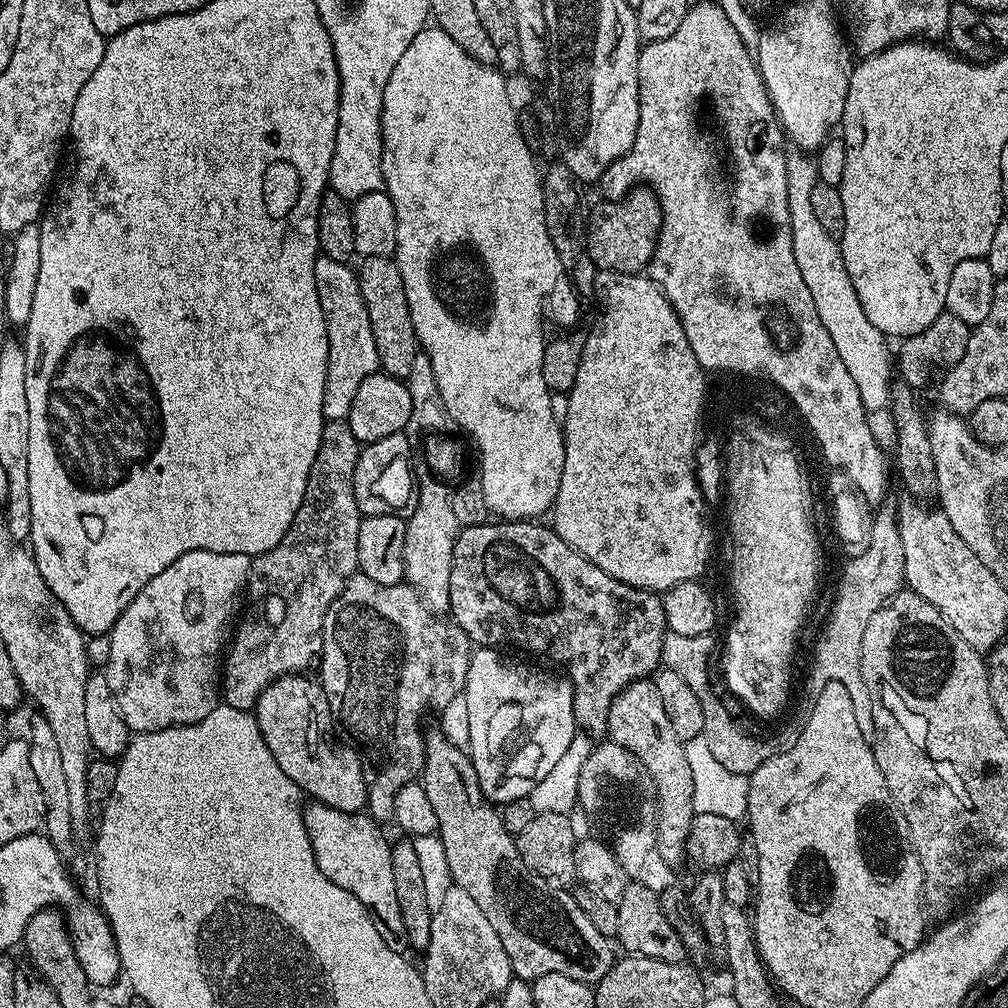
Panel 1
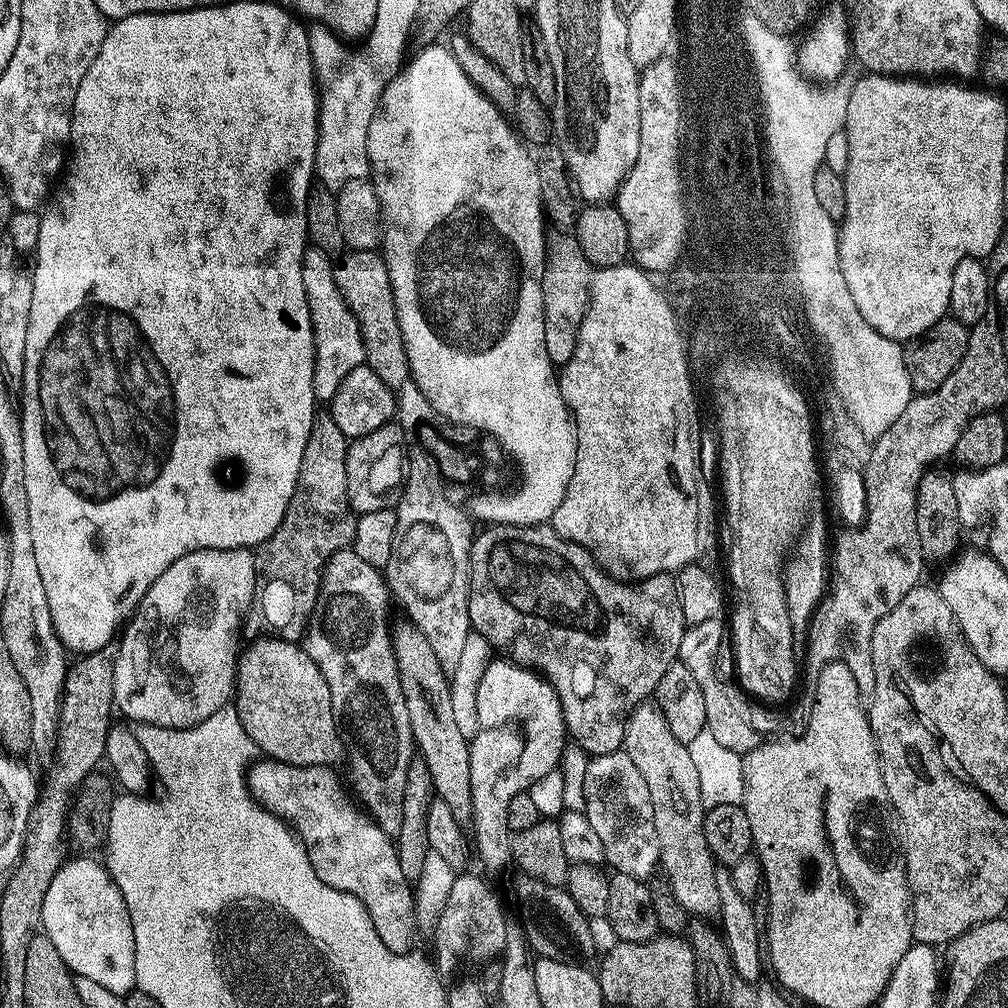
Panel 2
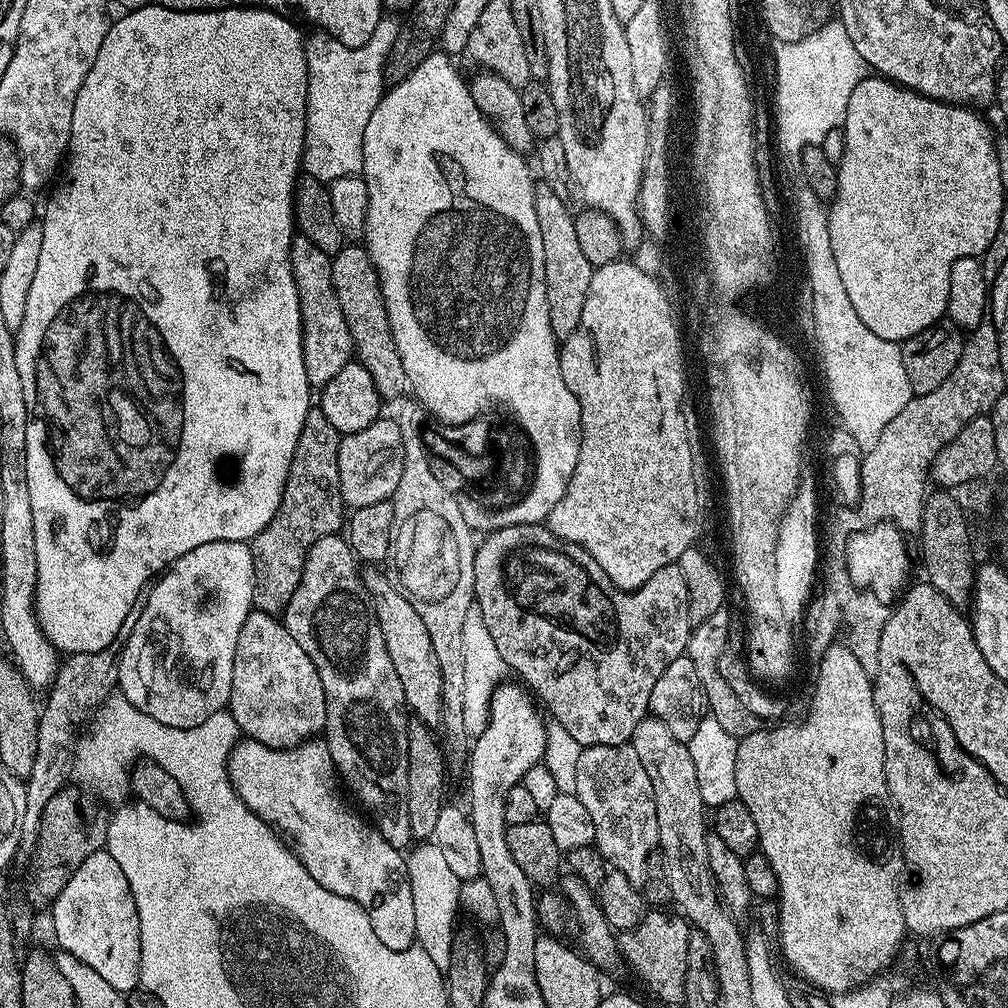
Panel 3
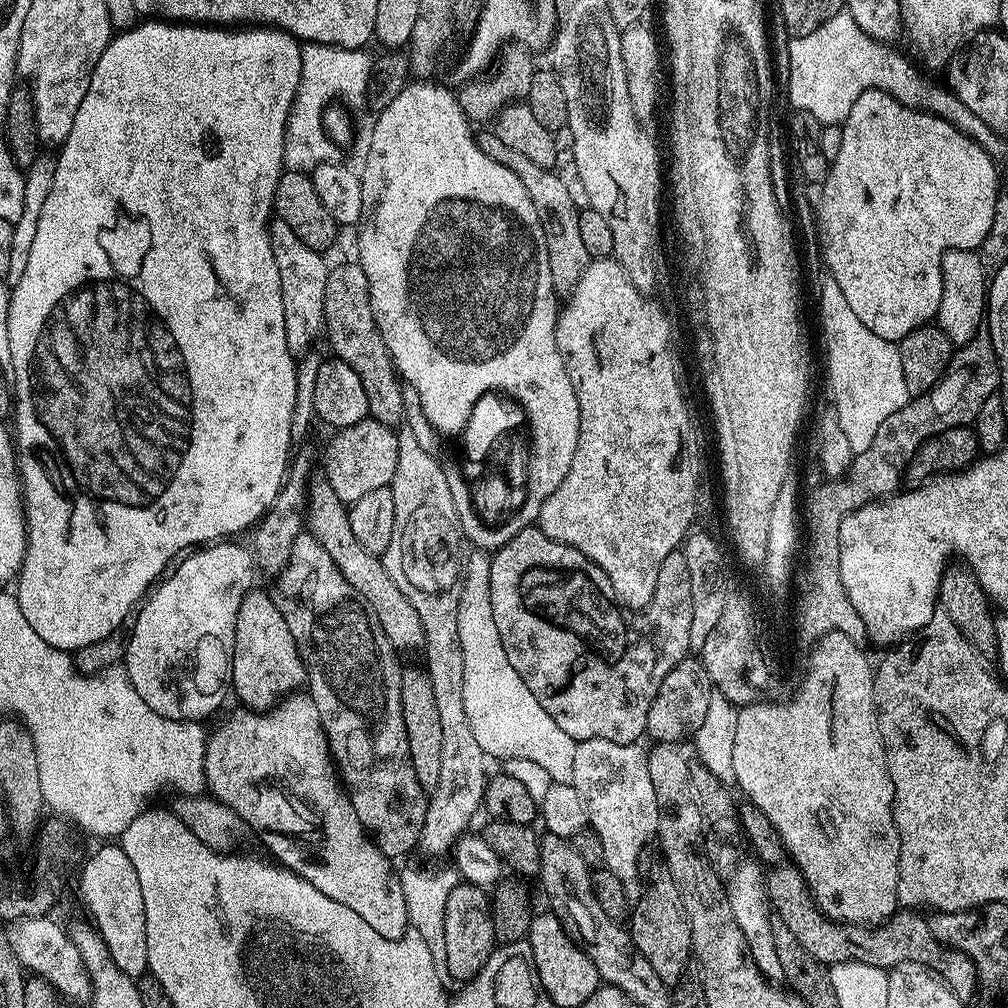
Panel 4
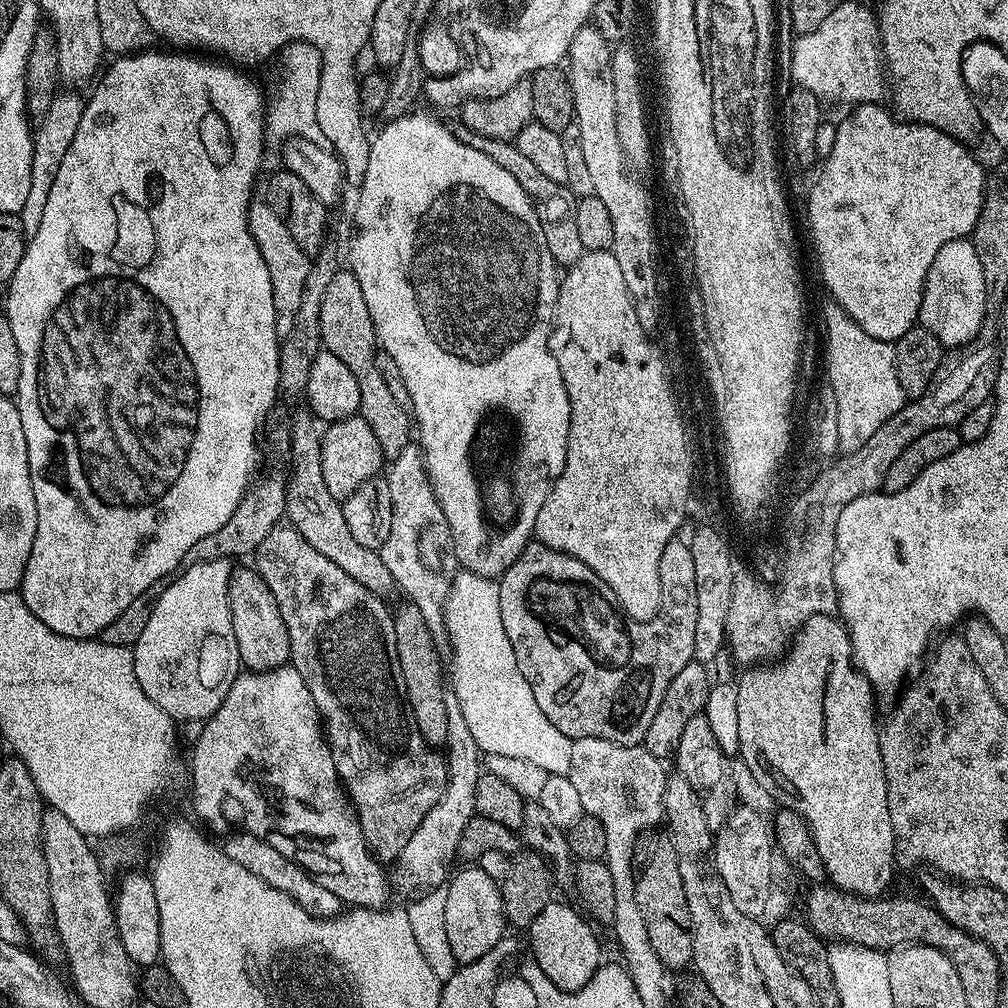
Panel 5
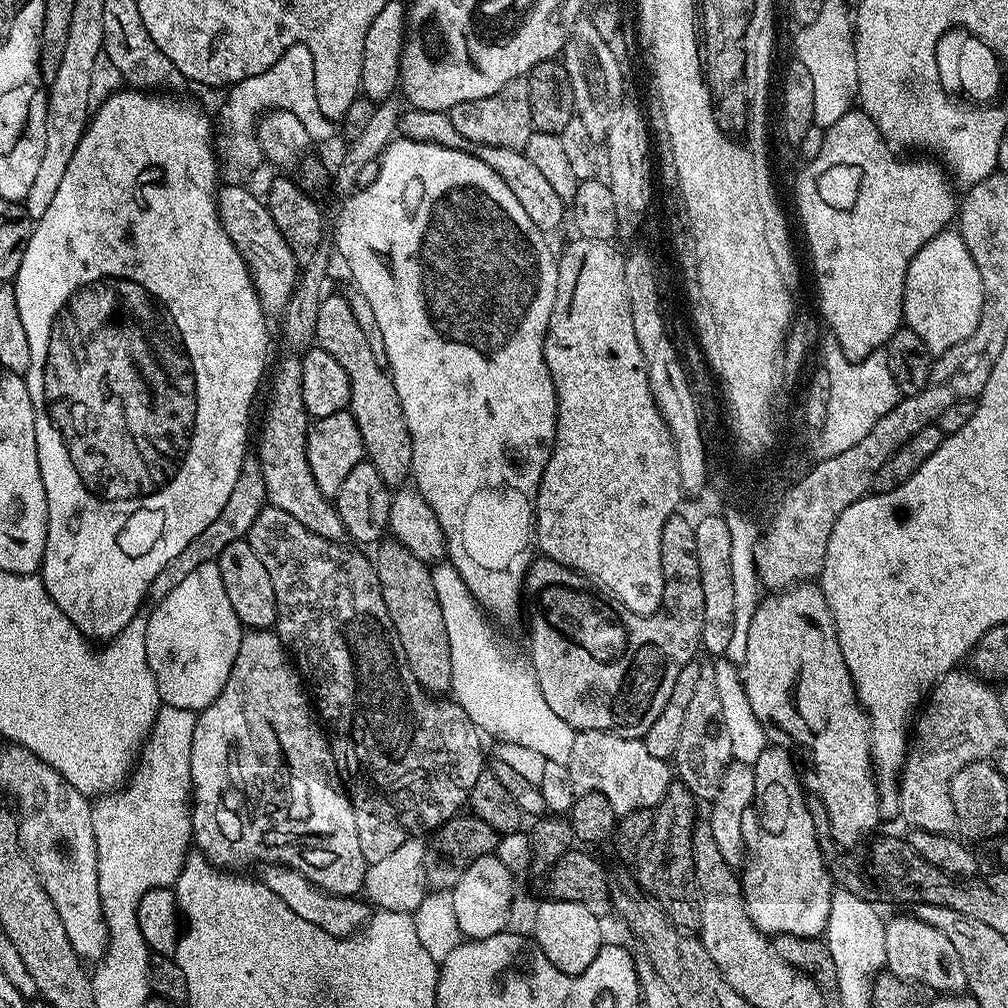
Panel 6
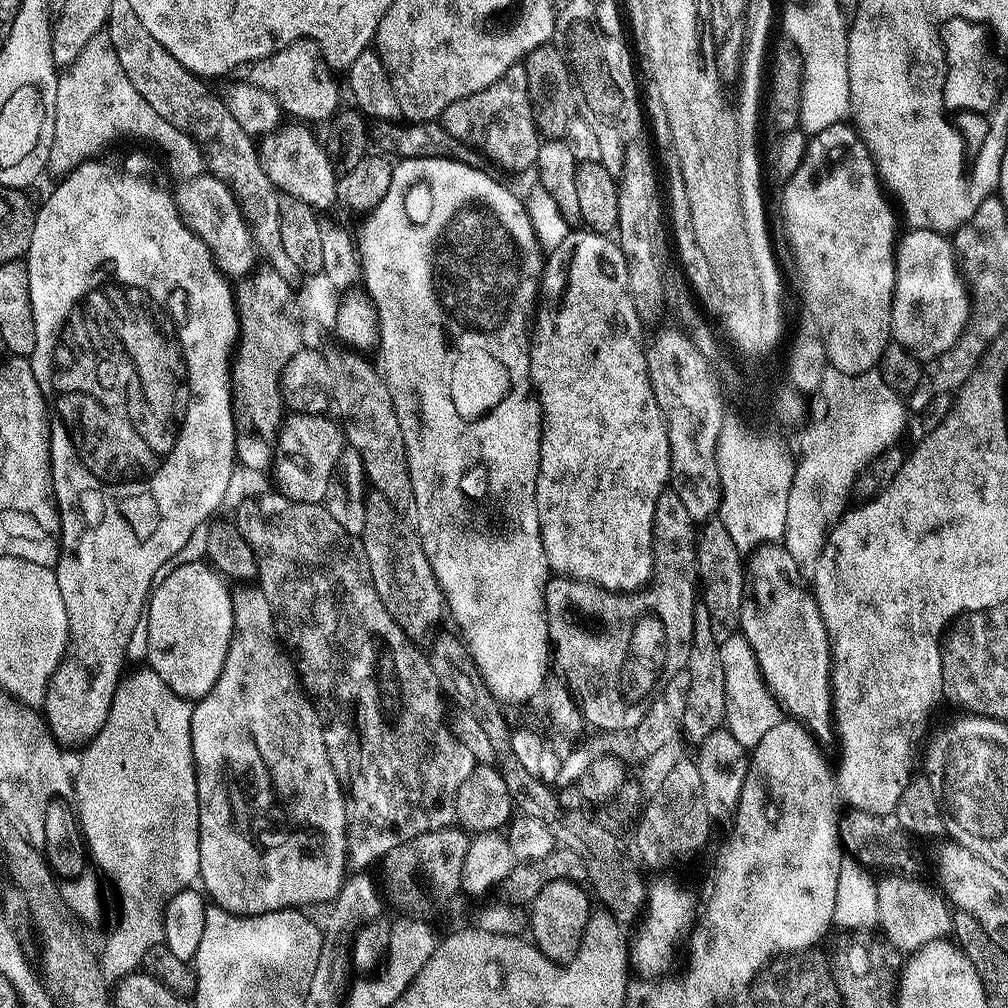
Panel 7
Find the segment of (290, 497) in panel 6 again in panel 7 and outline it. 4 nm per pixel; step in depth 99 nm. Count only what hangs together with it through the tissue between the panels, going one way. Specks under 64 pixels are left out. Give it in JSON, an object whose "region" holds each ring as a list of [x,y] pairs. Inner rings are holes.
{"region":[[[275,270],[267,271],[268,272],[262,273],[261,276],[253,275],[251,277],[253,280],[250,281],[249,284],[244,284],[241,286],[241,288],[237,287],[234,292],[236,297],[236,307],[239,315],[242,317],[242,344],[244,340],[244,353],[242,353],[240,356],[240,364],[238,356],[238,363],[235,365],[234,375],[232,378],[232,397],[234,399],[232,413],[236,418],[236,458],[241,465],[244,463],[245,466],[248,467],[252,472],[264,472],[268,467],[269,471],[269,469],[273,467],[274,457],[278,452],[278,437],[280,435],[281,427],[286,419],[286,392],[282,387],[282,377],[284,375],[284,371],[286,370],[286,366],[294,358],[294,354],[298,354],[298,350],[302,347],[305,347],[306,344],[306,340],[304,340],[304,320],[302,317],[300,317],[300,304],[298,301],[296,301],[296,296],[294,293],[292,293],[291,286],[288,285],[291,284],[289,277],[284,276],[282,273]]]}

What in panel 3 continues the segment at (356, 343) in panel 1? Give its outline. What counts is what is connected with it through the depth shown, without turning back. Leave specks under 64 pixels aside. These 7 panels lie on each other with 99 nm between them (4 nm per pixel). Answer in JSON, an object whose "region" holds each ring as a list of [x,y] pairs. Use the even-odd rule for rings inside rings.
{"region":[[[299,234],[292,238],[292,273],[298,286],[300,313],[302,314],[302,330],[304,341],[304,361],[306,362],[306,378],[313,389],[319,390],[342,370],[342,366],[353,363],[354,349],[350,326],[346,326],[346,318],[342,314],[342,306],[338,306],[338,294],[334,294],[332,281],[332,256],[318,250],[310,238]]]}

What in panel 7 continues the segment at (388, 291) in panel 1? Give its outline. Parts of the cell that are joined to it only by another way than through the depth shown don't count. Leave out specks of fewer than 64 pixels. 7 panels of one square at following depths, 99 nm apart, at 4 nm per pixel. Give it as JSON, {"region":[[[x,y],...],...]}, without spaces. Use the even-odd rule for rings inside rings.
{"region":[[[355,350],[331,353],[332,374],[336,378],[335,395],[338,408],[344,414],[342,427],[347,443],[358,454],[368,474],[368,483],[390,502],[390,506],[408,510],[416,503],[414,486],[410,482],[410,466],[406,458],[406,442],[402,438],[402,426],[398,426],[398,414],[394,410],[388,382],[381,369],[367,360],[367,355]]]}

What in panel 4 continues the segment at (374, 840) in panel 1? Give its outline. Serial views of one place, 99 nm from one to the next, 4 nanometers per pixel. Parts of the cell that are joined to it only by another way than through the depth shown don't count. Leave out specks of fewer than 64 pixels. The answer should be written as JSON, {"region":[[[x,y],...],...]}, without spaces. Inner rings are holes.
{"region":[[[286,696],[270,714],[239,711],[209,735],[207,791],[238,813],[249,829],[268,832],[268,848],[283,867],[309,880],[326,898],[350,906],[382,938],[402,939],[410,925],[399,871],[365,832],[342,787],[311,696]]]}

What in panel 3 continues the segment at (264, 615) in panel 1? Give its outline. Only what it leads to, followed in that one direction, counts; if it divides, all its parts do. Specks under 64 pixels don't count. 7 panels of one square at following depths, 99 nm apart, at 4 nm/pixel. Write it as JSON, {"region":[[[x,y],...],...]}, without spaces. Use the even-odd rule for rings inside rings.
{"region":[[[320,407],[308,409],[306,422],[302,422],[302,434],[298,434],[298,446],[294,446],[282,502],[274,518],[270,518],[267,526],[250,542],[256,571],[254,604],[259,611],[276,614],[283,610],[298,590],[308,551],[320,538],[335,536],[345,527],[346,505],[338,478],[341,435]]]}

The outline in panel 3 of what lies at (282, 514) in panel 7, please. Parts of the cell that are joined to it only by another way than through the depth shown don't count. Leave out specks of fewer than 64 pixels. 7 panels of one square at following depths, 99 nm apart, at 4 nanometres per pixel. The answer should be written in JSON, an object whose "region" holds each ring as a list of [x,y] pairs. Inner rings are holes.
{"region":[[[343,535],[320,538],[308,551],[298,590],[283,608],[282,619],[286,630],[294,634],[294,642],[310,654],[310,662],[314,662],[318,678],[322,678],[322,690],[326,690],[326,726],[322,736],[339,779],[349,793],[352,791],[360,799],[359,807],[370,817],[382,838],[386,838],[390,846],[404,850],[413,843],[406,808],[406,746],[410,716],[404,703],[402,682],[398,682],[394,662],[390,662],[390,654],[386,654],[386,642],[382,642],[382,630],[361,572],[361,565]]]}

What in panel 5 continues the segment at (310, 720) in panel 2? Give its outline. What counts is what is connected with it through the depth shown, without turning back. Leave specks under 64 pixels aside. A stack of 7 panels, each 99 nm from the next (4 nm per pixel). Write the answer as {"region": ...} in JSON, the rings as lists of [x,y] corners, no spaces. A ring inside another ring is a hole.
{"region":[[[237,567],[233,571],[228,601],[241,665],[250,672],[269,672],[271,668],[285,667],[290,660],[290,634],[286,634],[286,622],[282,622],[282,610],[278,610],[278,602],[274,602],[270,586],[266,586],[255,567]]]}

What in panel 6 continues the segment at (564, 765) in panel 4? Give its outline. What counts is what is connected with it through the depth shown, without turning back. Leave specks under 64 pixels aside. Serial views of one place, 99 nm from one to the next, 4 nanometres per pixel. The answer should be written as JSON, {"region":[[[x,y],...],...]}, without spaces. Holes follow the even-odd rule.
{"region":[[[440,562],[431,573],[442,609],[442,620],[446,622],[446,638],[450,638],[451,699],[466,710],[485,737],[493,736],[493,741],[527,746],[543,752],[561,750],[563,755],[568,755],[574,750],[576,732],[569,724],[562,722],[554,710],[550,710],[531,671],[525,665],[523,668],[500,645],[489,613],[470,594],[457,568],[450,562]]]}

